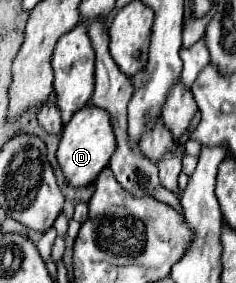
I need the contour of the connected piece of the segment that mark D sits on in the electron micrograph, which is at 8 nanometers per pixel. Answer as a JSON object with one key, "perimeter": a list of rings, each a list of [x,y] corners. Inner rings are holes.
{"perimeter":[[[89,104],[79,112],[75,112],[71,122],[63,126],[63,134],[57,150],[57,162],[71,186],[89,186],[97,180],[99,172],[109,164],[113,152],[115,152],[115,136],[113,136],[111,118],[101,108]]]}

